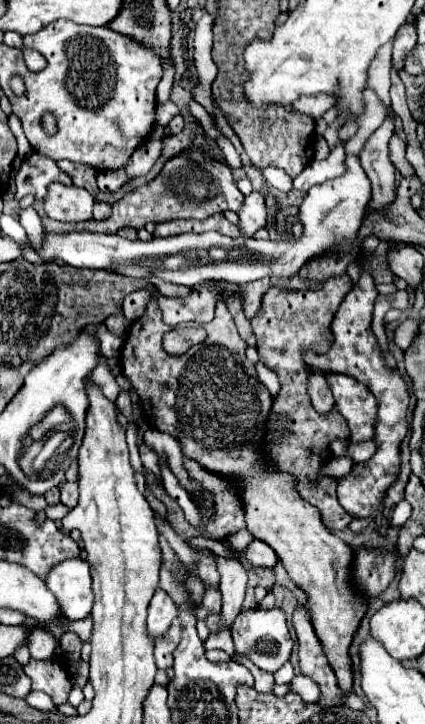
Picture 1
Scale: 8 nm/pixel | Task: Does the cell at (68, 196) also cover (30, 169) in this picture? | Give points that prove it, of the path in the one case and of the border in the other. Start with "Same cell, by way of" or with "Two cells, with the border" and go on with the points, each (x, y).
Two cells, with the border (43, 202), (43, 200), (46, 198), (48, 187), (52, 183), (58, 182), (62, 185), (67, 186), (73, 184)

